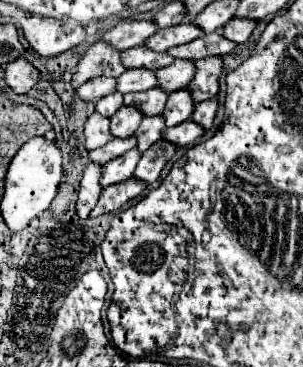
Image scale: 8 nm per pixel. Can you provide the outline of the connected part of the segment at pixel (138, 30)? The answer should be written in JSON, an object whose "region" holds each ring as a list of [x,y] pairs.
{"region":[[[124,20],[116,24],[112,30],[104,32],[102,40],[122,52],[134,46],[142,46],[154,32],[156,26],[150,20]]]}

